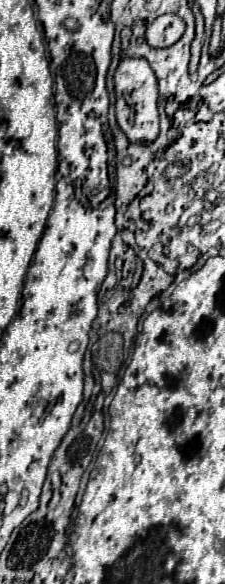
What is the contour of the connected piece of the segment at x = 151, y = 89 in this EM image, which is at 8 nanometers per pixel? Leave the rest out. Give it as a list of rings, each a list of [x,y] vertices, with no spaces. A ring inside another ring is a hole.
[[[121,60],[115,72],[115,110],[117,110],[117,124],[135,144],[153,144],[159,136],[159,112],[157,112],[157,78],[151,66],[145,60]]]

